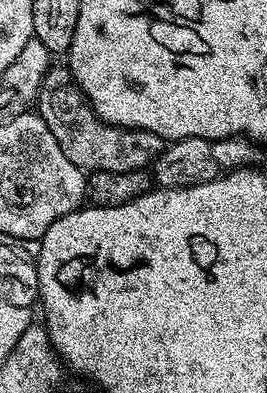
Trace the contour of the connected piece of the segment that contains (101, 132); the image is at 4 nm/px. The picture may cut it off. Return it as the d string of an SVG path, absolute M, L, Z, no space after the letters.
M52 67L44 75L44 83L38 92L36 112L44 119L44 123L48 123L48 131L52 131L56 143L60 143L60 151L64 151L64 155L68 155L68 159L87 174L149 170L164 148L164 138L152 131L105 125L95 115L82 90L74 84L74 78L66 67Z

